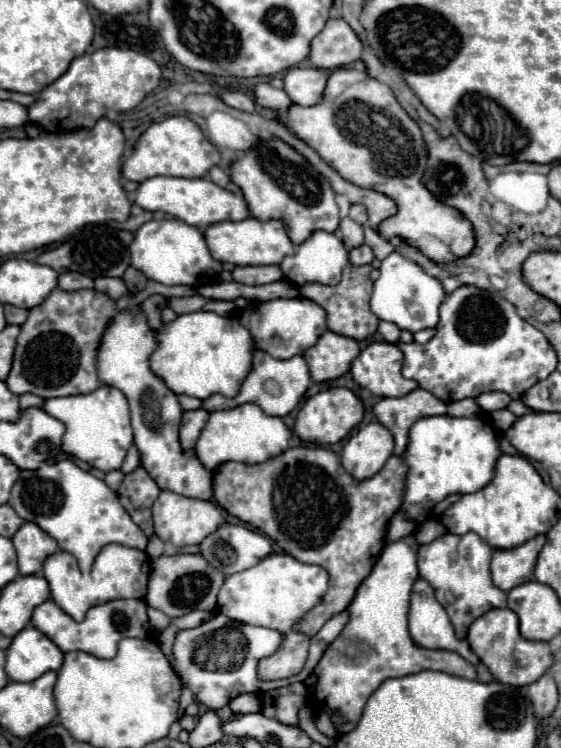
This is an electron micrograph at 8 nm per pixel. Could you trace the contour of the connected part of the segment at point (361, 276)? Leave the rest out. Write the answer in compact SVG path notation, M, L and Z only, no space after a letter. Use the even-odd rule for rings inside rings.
M351 263L343 269L343 277L337 285L321 285L321 283L305 283L299 287L301 297L307 297L311 301L315 301L317 305L321 305L327 311L327 327L339 335L351 337L355 341L367 339L369 335L373 335L377 331L379 319L371 313L369 309L369 299L371 299L371 291L373 291L373 283L369 279L371 273L371 265L361 265L361 267L353 267Z

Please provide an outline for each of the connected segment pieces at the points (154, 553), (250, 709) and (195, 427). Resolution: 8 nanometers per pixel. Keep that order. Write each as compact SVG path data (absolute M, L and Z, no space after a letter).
M151 537L149 539L149 543L147 543L147 555L151 557L151 559L157 559L157 557L161 557L163 555L163 541L159 539L159 537Z
M241 695L241 697L235 697L231 703L229 703L231 711L235 711L235 715L243 715L243 713L255 713L255 711L261 711L261 699L257 695Z
M195 409L195 411L185 411L183 421L181 421L181 445L185 449L191 449L205 427L205 421L209 419L209 411L205 409Z

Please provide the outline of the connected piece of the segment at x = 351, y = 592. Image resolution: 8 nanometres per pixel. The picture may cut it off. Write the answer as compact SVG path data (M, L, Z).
M291 447L283 451L281 455L259 463L259 465L245 465L227 461L219 465L213 473L213 491L215 501L229 511L233 517L249 523L251 527L263 531L267 537L271 537L287 555L295 557L301 563L319 565L329 573L329 589L321 597L321 601L309 609L301 621L293 625L293 631L305 633L313 637L325 621L329 621L333 615L341 613L349 607L351 599L355 597L357 587L361 581L371 573L373 565L377 563L379 553L385 547L385 531L389 519L399 511L403 501L403 489L405 489L405 473L407 467L401 463L401 457L391 457L385 467L363 481L353 479L339 463L339 457L331 449L323 447Z

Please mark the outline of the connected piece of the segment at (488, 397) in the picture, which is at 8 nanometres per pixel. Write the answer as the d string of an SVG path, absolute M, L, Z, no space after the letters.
M491 391L491 393L481 393L475 401L485 413L491 413L497 409L505 409L511 403L511 397L501 391Z

